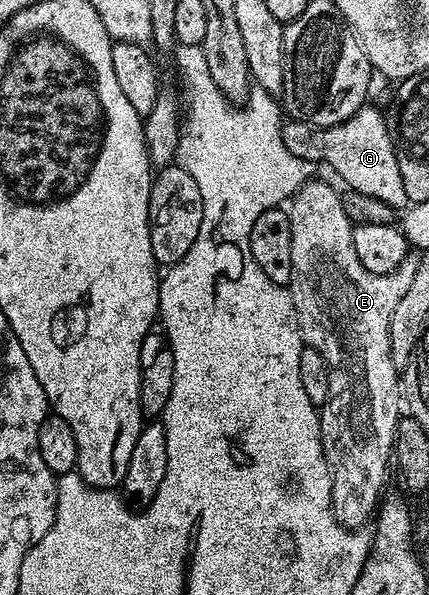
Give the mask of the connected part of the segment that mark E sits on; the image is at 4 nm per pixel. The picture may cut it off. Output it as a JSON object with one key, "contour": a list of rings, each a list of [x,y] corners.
{"contour":[[[310,178],[306,180],[300,190],[292,196],[291,203],[287,208],[289,221],[291,222],[291,278],[287,287],[289,293],[293,296],[293,305],[298,314],[297,321],[301,327],[302,341],[308,347],[319,350],[319,354],[323,354],[323,358],[329,367],[331,390],[329,391],[327,402],[320,409],[319,415],[321,417],[321,441],[323,442],[323,450],[325,451],[325,457],[329,463],[329,473],[331,474],[333,513],[338,522],[345,528],[361,530],[366,527],[365,523],[368,520],[370,523],[371,517],[378,511],[379,505],[382,503],[383,495],[381,496],[381,491],[385,488],[385,471],[388,468],[390,471],[391,468],[395,430],[397,429],[398,420],[403,415],[403,384],[399,379],[399,369],[391,362],[391,338],[389,335],[391,334],[391,310],[395,310],[395,306],[399,303],[400,298],[405,295],[408,286],[411,285],[412,278],[409,274],[404,274],[404,276],[401,276],[402,274],[391,276],[371,274],[371,270],[367,270],[367,266],[363,266],[363,262],[359,262],[359,254],[355,254],[355,246],[353,245],[354,224],[347,218],[347,214],[343,214],[341,192],[317,179]]]}

